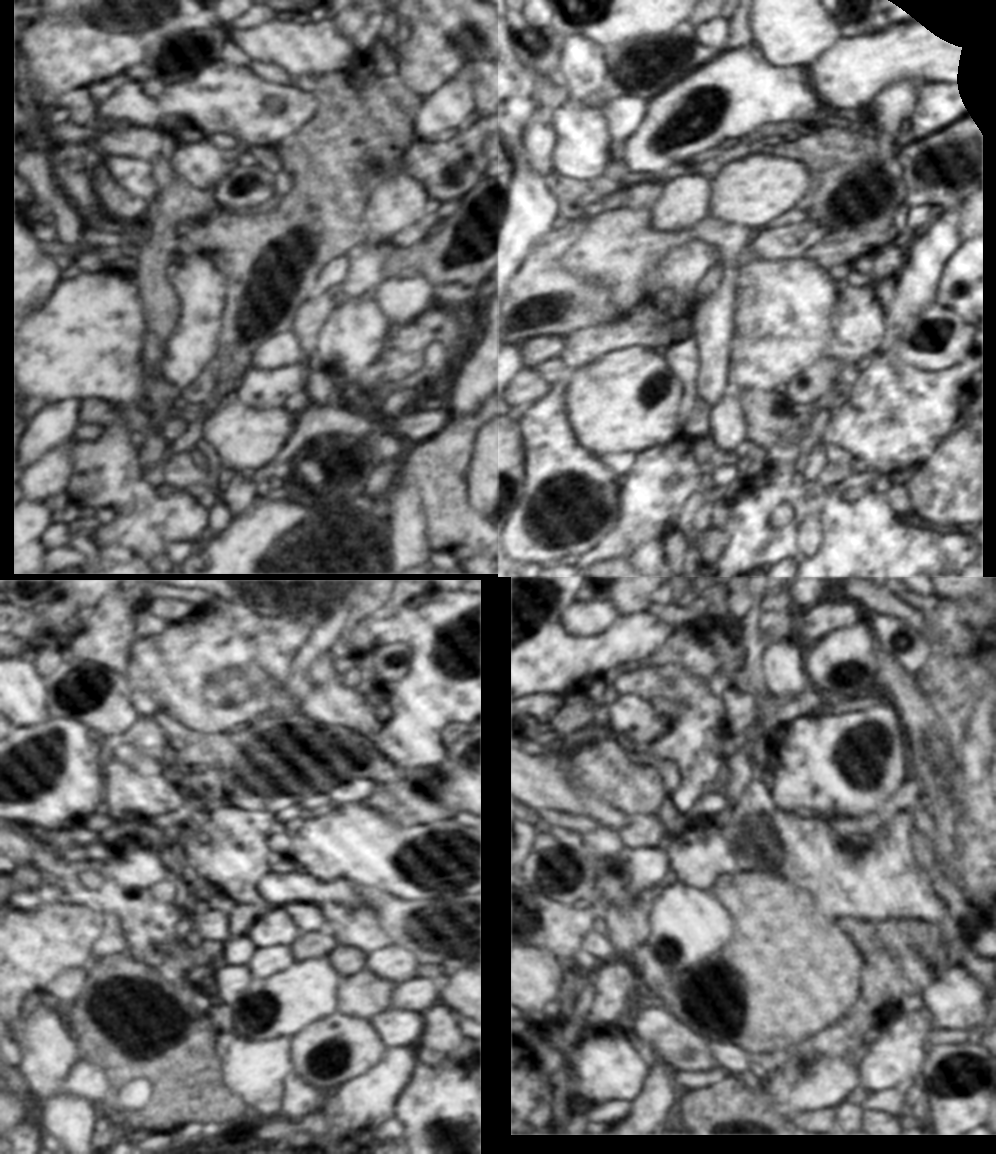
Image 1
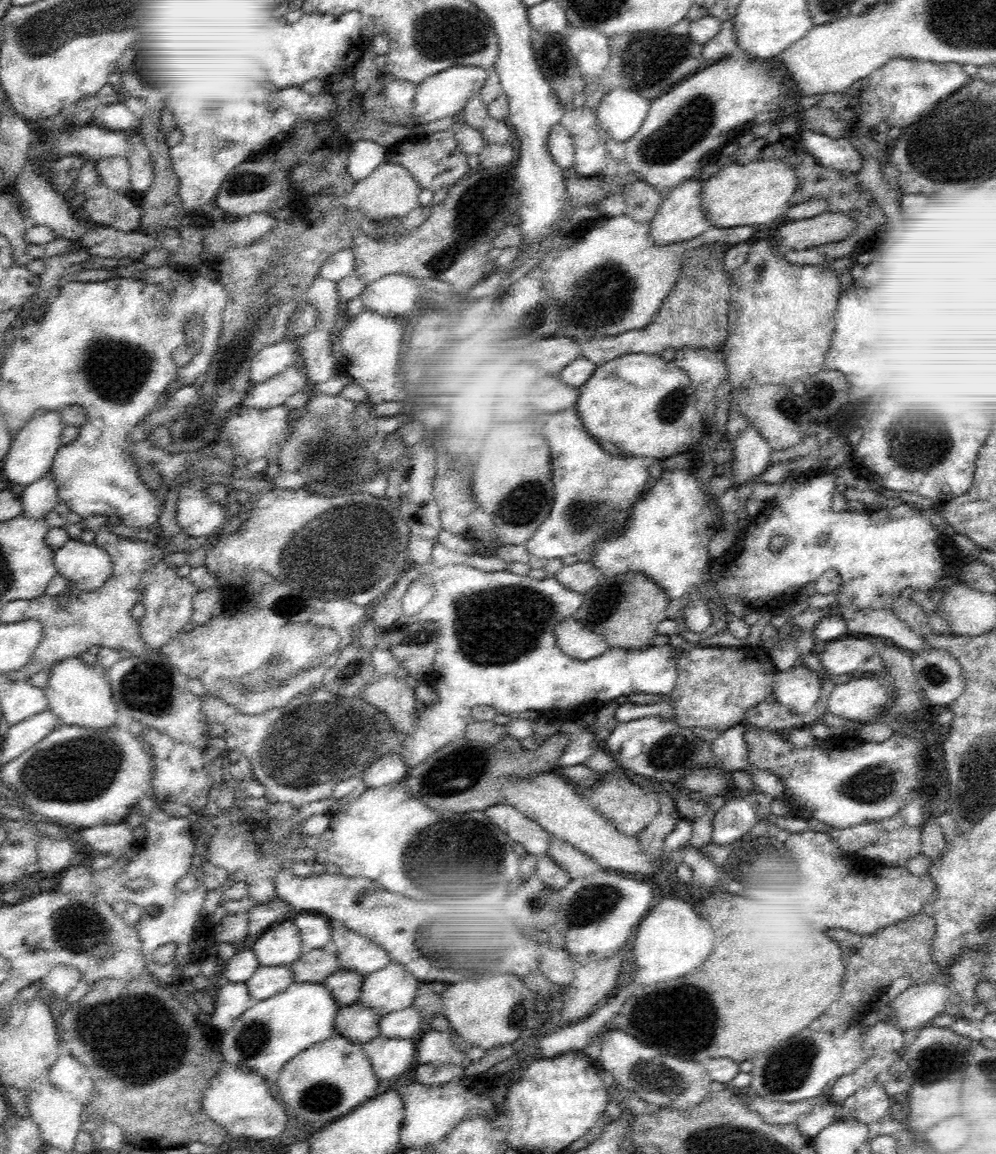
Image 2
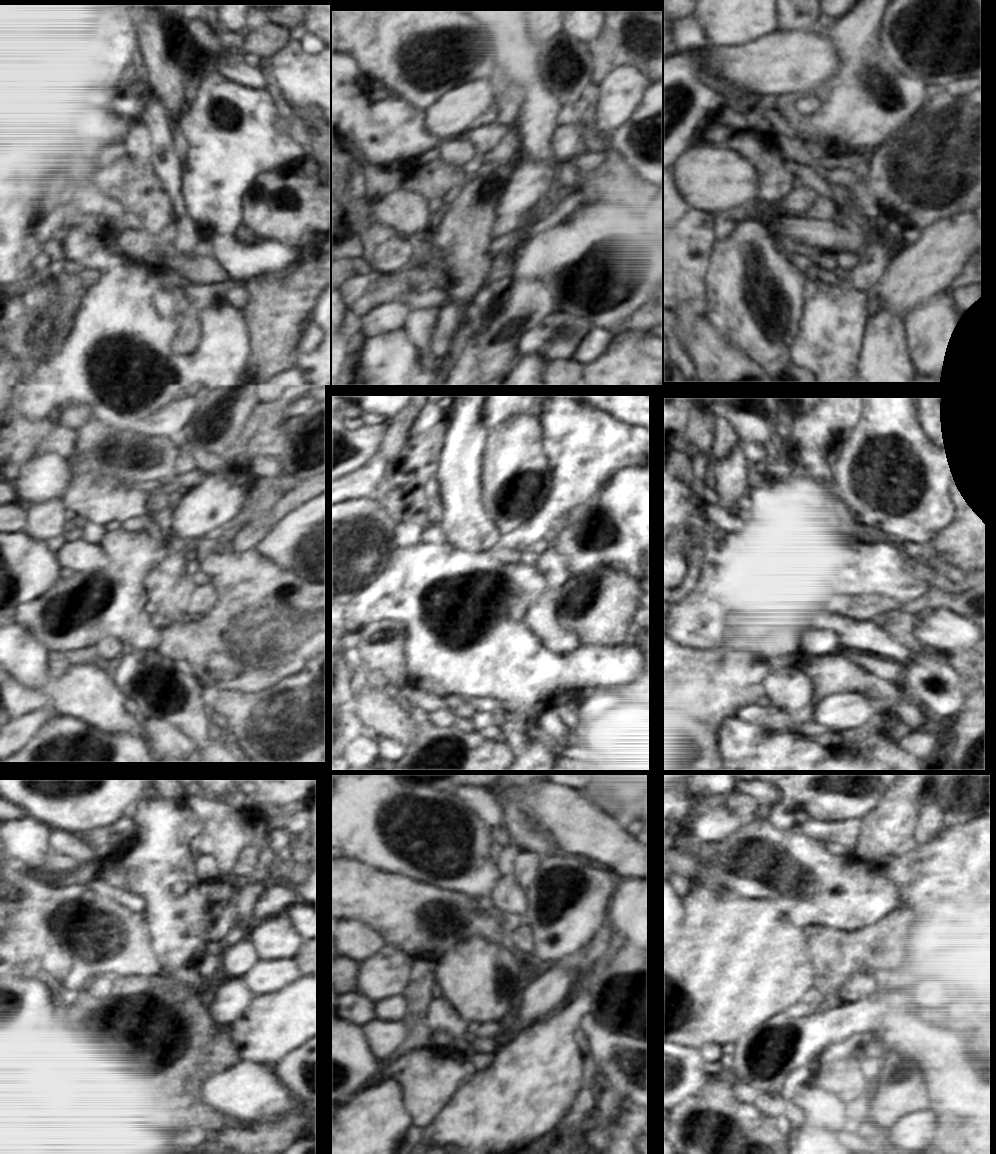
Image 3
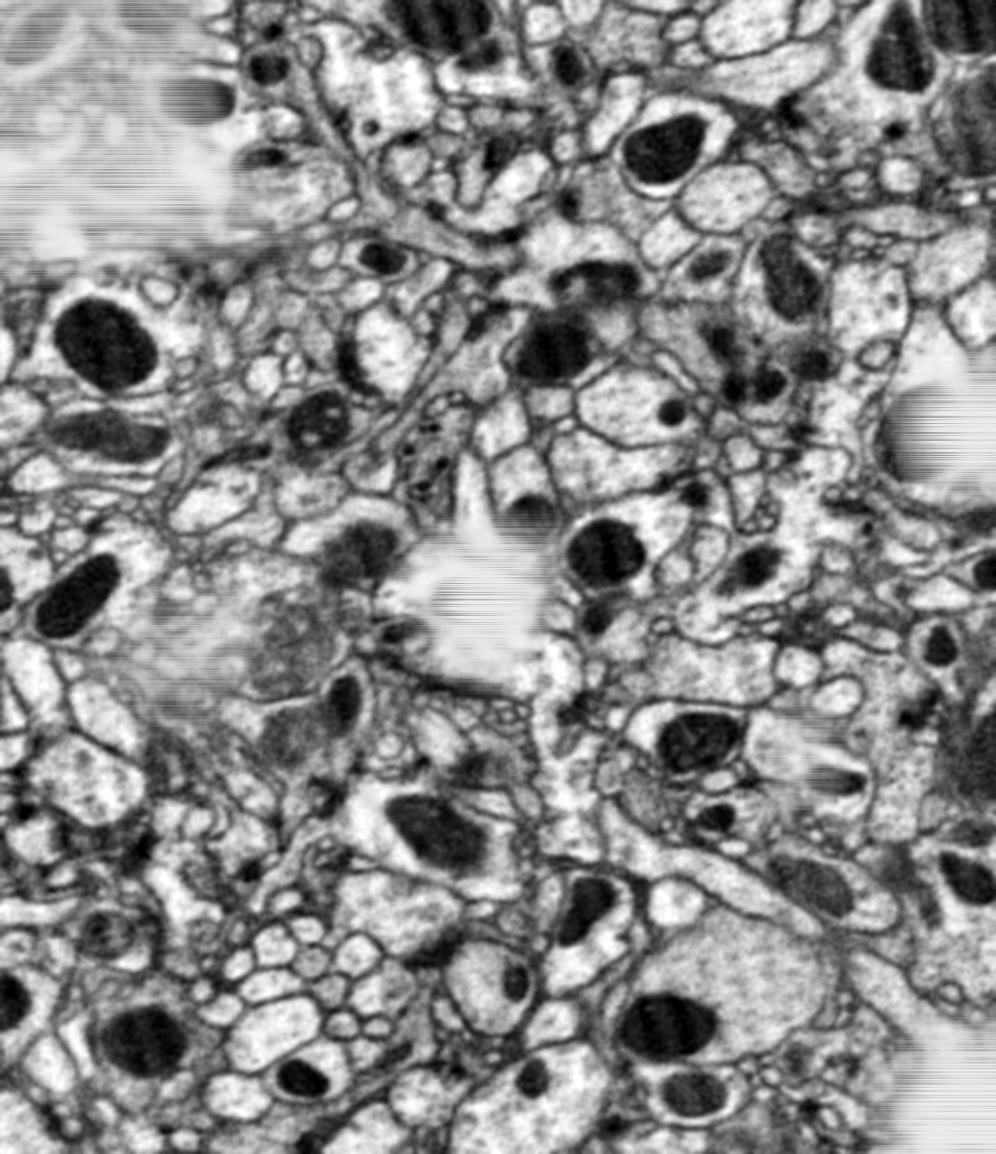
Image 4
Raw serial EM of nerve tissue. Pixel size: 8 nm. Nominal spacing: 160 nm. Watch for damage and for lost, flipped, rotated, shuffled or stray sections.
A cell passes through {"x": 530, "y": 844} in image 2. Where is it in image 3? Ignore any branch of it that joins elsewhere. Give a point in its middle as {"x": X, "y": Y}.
{"x": 482, "y": 801}

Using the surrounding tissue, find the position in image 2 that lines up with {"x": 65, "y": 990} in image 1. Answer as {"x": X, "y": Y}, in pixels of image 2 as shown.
{"x": 58, "y": 1000}

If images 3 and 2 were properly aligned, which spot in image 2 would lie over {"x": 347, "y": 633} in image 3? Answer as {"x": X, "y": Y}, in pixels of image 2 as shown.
{"x": 369, "y": 631}

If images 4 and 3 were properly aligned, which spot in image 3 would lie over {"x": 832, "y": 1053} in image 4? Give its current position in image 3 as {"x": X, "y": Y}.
{"x": 805, "y": 1043}

